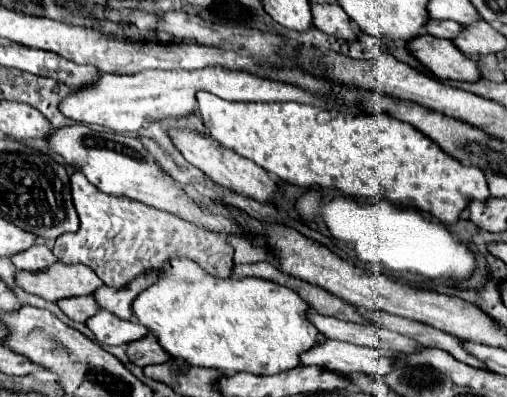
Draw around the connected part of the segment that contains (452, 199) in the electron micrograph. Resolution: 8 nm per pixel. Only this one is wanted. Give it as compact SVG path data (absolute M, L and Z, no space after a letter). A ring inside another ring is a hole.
M198 92L196 100L204 126L208 126L212 138L224 148L256 162L270 174L276 174L284 182L302 188L338 188L352 198L386 198L428 212L442 224L456 222L460 212L472 200L490 198L486 174L480 168L460 164L408 122L396 120L388 114L346 114L300 102L228 102L210 92Z

